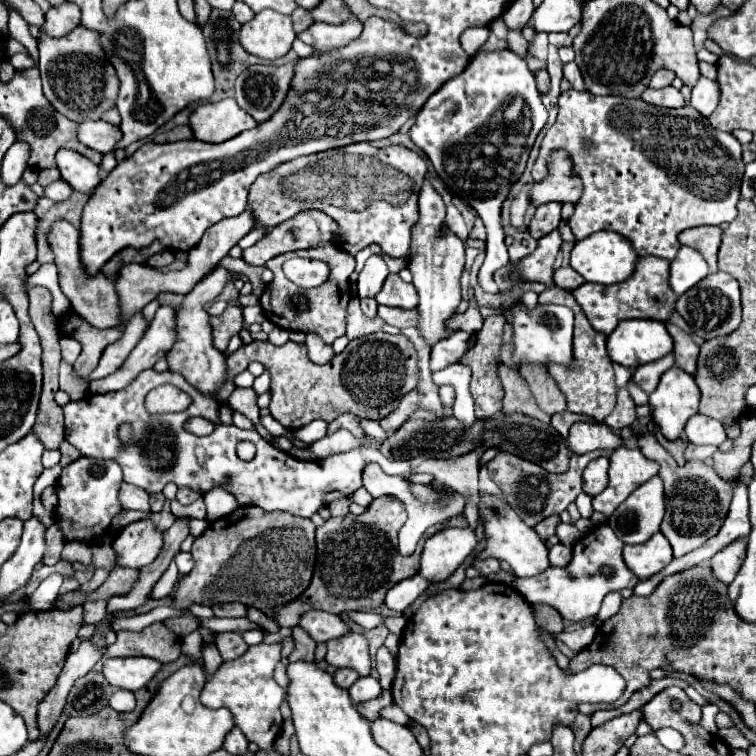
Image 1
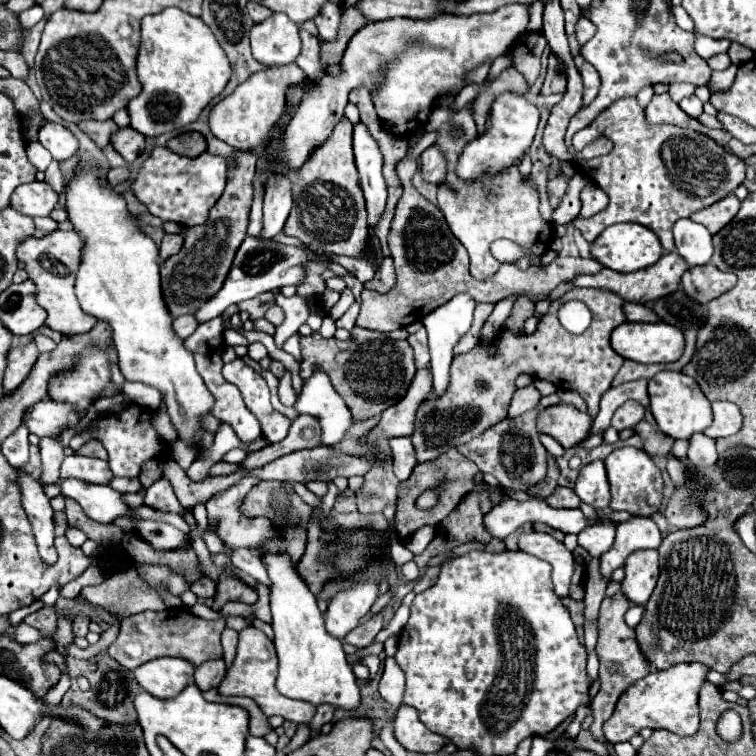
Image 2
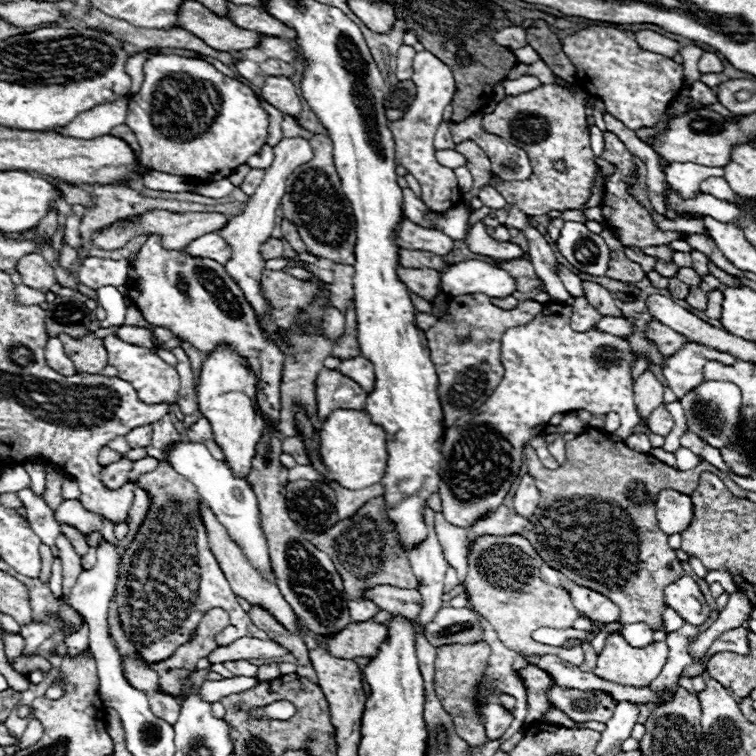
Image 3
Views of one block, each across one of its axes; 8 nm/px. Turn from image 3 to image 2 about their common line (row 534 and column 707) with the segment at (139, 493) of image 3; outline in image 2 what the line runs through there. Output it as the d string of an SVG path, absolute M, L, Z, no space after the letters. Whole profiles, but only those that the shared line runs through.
M656 94L652 98L652 102L648 104L646 120L652 122L652 124L676 124L680 128L692 128L696 132L702 132L702 134L714 138L722 146L726 146L726 142L728 142L728 132L724 132L724 130L710 130L702 122L686 116L684 110L680 110L680 106L668 94Z

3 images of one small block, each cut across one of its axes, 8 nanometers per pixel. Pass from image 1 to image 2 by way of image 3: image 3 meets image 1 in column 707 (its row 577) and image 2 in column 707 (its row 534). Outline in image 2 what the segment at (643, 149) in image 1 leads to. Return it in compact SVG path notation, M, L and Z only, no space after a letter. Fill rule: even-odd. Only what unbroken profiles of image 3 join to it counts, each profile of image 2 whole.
M634 96L620 98L608 110L602 110L591 125L577 132L572 140L574 149L580 151L587 146L587 141L594 141L601 135L614 142L612 154L596 160L584 160L578 170L610 198L608 206L592 218L572 220L574 228L578 228L588 242L594 242L596 236L612 224L636 222L650 228L660 238L662 248L672 252L674 222L726 198L746 178L744 160L734 156L716 140L690 128L648 124L644 110L638 106ZM662 144L666 144L666 162L662 158Z

